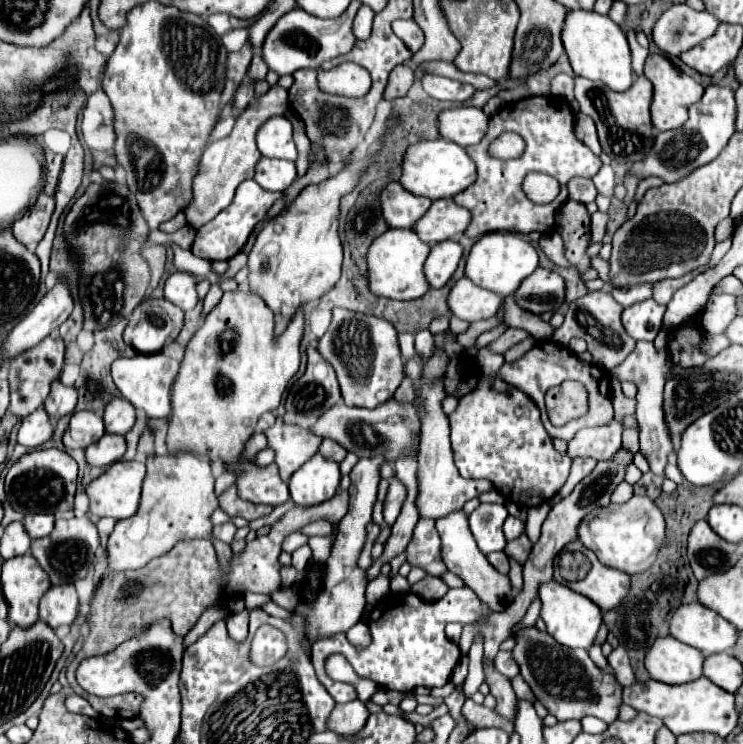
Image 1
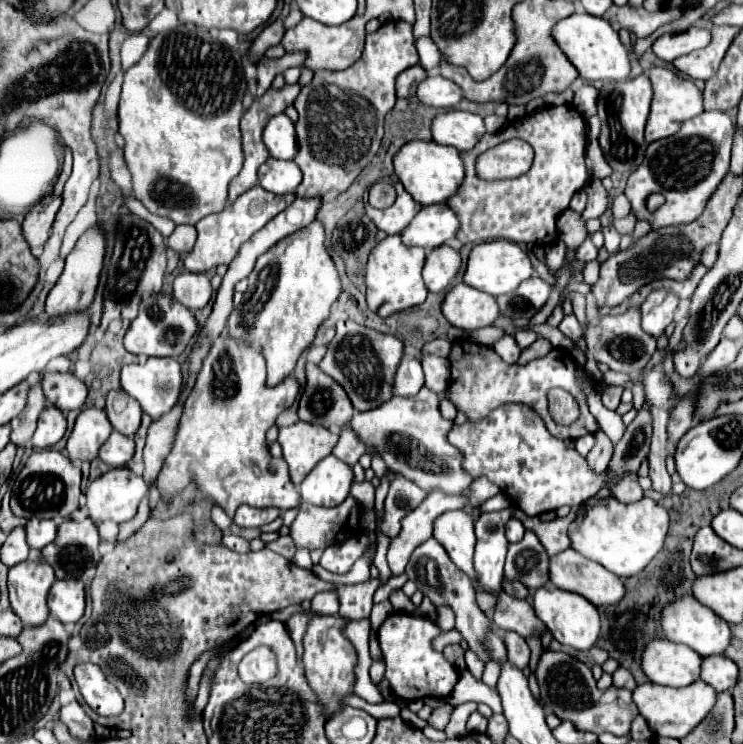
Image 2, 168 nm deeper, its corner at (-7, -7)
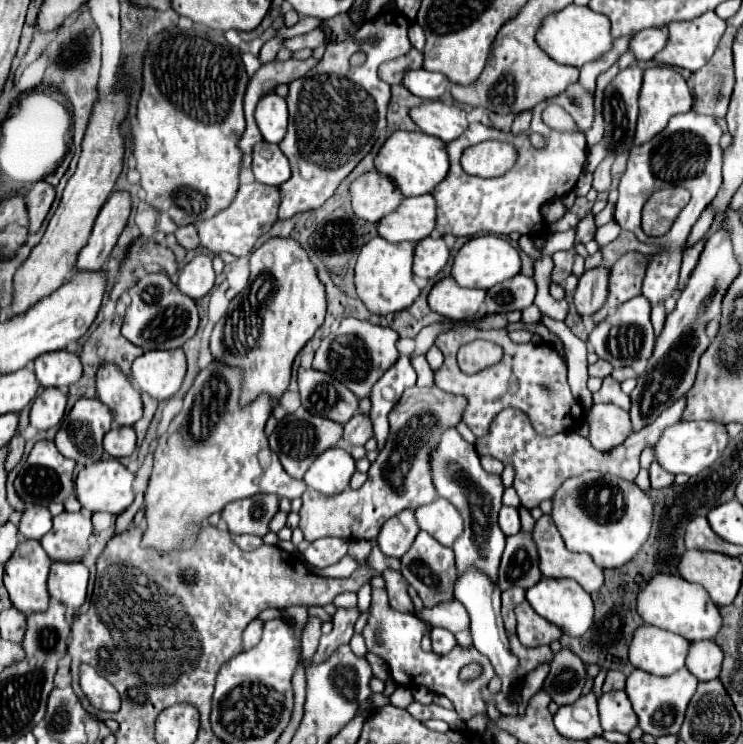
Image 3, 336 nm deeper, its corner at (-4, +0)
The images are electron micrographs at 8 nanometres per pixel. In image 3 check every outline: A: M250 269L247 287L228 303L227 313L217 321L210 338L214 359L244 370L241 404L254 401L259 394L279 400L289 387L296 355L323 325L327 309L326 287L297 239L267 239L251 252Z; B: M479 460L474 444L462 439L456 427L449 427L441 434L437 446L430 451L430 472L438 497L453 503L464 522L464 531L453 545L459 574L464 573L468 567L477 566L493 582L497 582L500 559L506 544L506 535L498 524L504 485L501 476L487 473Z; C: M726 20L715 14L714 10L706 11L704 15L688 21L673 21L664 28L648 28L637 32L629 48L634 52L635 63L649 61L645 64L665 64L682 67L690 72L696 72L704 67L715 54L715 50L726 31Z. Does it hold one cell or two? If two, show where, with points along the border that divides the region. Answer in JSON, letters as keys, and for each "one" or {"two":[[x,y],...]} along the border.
{"A":"one","B":"one","C":{"two":[[665,27],[668,32],[668,40],[665,46],[653,58],[653,62]]}}

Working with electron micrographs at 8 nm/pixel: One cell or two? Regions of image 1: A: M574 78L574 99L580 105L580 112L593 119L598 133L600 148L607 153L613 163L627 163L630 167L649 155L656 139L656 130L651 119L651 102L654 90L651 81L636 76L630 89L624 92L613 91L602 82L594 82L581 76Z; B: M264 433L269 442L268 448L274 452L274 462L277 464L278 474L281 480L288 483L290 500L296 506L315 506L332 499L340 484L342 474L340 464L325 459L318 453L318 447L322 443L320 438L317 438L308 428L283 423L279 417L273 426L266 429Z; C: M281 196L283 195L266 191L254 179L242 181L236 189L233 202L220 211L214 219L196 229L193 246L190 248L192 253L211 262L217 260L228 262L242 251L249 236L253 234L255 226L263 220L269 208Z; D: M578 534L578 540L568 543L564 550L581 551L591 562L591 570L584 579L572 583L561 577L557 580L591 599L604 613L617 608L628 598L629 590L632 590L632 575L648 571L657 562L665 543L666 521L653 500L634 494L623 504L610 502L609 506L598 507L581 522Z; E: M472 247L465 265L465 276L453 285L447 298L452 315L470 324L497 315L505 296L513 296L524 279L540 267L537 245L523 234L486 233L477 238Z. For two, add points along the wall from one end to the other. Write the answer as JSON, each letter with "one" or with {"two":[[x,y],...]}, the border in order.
{"A":"one","B":{"two":[[317,453],[313,454],[288,479],[288,482]]},"C":"one","D":{"two":[[578,540],[606,566],[623,570],[631,576]]},"E":{"two":[[465,276],[468,276],[476,284],[497,292],[503,298]]}}

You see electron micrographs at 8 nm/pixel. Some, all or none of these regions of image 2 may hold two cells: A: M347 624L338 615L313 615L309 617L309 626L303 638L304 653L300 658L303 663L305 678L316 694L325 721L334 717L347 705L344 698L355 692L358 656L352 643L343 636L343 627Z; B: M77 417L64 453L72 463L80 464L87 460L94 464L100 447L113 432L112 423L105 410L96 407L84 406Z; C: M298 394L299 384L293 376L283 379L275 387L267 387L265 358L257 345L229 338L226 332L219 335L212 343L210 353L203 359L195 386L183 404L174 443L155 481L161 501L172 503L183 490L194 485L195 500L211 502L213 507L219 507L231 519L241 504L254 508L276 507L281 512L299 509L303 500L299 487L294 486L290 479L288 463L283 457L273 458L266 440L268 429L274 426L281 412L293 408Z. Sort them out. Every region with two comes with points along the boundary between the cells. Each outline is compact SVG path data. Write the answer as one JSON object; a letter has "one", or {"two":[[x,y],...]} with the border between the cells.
{"A":"one","B":"one","C":"one"}

